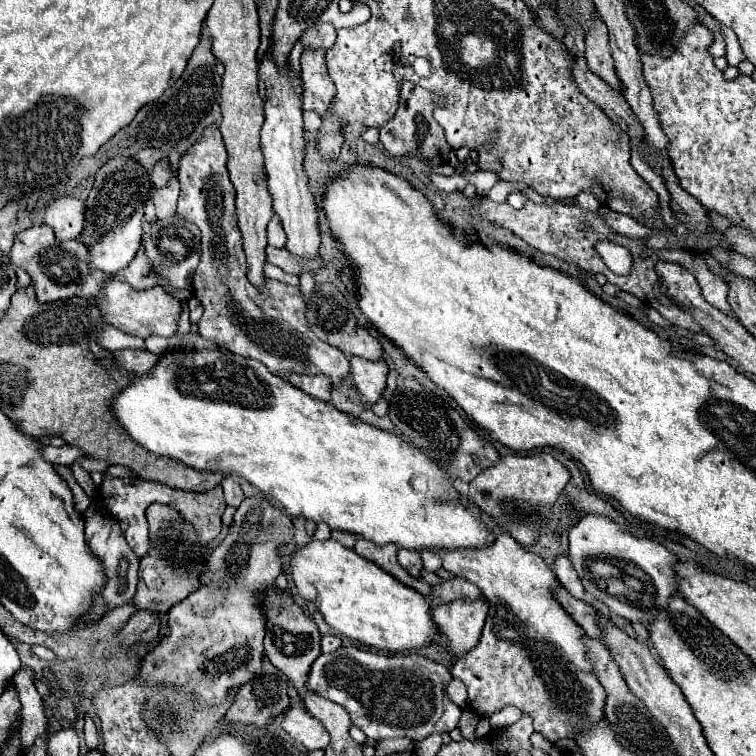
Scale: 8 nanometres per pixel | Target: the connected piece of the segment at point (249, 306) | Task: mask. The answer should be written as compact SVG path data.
M210 125L202 133L202 137L186 151L186 155L182 155L176 175L182 187L180 197L178 197L178 217L198 225L198 229L202 231L202 259L192 281L194 295L204 305L204 315L198 321L198 327L200 327L198 333L204 339L210 339L232 353L262 361L278 377L290 377L294 373L310 373L310 375L326 373L334 385L338 385L344 377L348 377L350 375L348 357L338 347L314 337L312 329L306 325L306 317L304 317L306 303L298 287L290 287L274 279L266 279L262 287L254 287L248 281L246 255L242 249L242 235L238 229L238 219L236 219L236 209L234 209L234 187L228 177L226 147L222 143L218 125Z

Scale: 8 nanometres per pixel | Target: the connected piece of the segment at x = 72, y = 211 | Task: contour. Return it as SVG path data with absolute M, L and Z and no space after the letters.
M64 197L54 201L44 217L44 223L58 233L58 239L68 241L76 239L82 229L84 229L84 213L86 213L86 203L74 197Z

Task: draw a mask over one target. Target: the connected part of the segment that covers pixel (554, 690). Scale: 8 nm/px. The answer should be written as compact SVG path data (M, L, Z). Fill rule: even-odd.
M494 529L494 533L496 541L484 549L440 551L444 569L478 585L490 603L478 645L458 657L450 673L466 685L468 705L480 717L490 717L506 705L514 705L534 719L534 729L548 741L556 743L564 737L574 737L578 735L578 729L584 731L602 721L606 705L606 689L600 685L594 665L588 659L588 647L584 645L586 633L554 597L554 589L560 587L560 581L544 559L522 549L508 531Z

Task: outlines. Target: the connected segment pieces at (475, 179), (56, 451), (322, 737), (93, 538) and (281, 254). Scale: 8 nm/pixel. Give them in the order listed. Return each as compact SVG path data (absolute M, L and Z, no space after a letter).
M478 171L470 177L470 183L476 185L476 191L478 191L480 197L486 197L496 181L498 181L498 175L492 173L492 171Z
M62 445L62 447L44 447L44 459L52 465L72 465L76 460L82 459L84 453L78 447Z
M294 705L288 709L282 727L298 741L302 743L308 751L314 749L326 749L328 747L328 731L324 725L314 719L304 707Z
M92 503L86 513L84 513L84 519L86 519L86 539L94 551L94 555L104 563L104 569L106 569L106 575L110 577L104 591L100 595L94 597L94 607L92 611L88 613L88 617L84 617L84 623L90 623L90 621L98 621L102 615L106 615L110 609L116 609L128 601L134 599L134 593L136 593L136 583L138 583L138 565L140 565L140 559L136 557L136 553L130 549L130 545L126 543L126 537L118 525L116 519L110 519L108 513L98 507L96 503Z
M268 247L268 261L272 265L278 265L282 271L296 273L296 275L300 275L302 271L314 271L316 273L322 267L326 267L326 261L322 257L314 257L312 261L306 261L306 259L300 259L296 255L292 255L286 247L284 249Z

